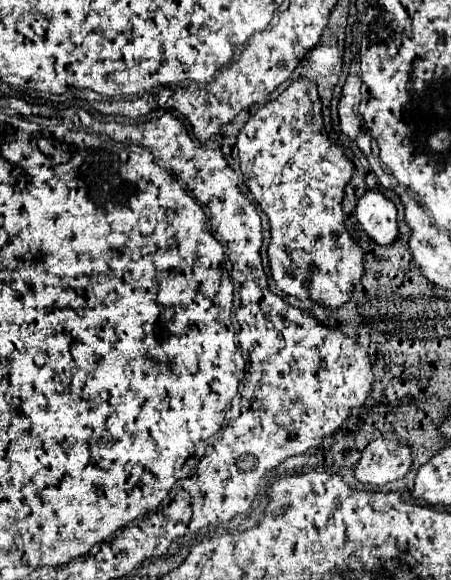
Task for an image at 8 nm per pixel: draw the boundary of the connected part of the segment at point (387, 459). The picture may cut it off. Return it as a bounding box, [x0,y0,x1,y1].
[356,439,412,485]

